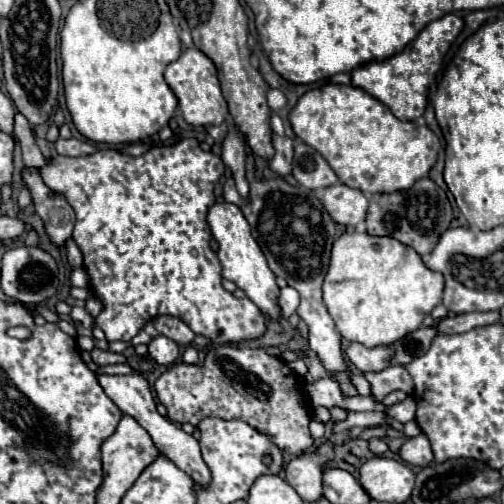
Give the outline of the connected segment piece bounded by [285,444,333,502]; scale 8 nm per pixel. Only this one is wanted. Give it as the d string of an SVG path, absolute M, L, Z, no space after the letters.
M321 444L315 454L299 456L285 466L285 480L305 502L317 502L323 496L321 472L333 458L329 444Z

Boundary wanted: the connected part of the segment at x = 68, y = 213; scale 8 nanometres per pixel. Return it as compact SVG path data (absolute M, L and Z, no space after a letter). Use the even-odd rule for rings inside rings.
M23 168L23 184L31 192L35 214L43 220L45 232L53 246L63 248L75 226L75 212L63 194L53 192L41 178L39 168Z

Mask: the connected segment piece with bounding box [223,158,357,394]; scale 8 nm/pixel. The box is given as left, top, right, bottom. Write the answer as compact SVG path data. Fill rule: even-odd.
M253 158L247 160L247 180L251 184L249 202L245 202L237 194L235 182L223 184L223 200L233 202L243 210L247 222L251 224L253 238L257 240L257 244L261 246L261 250L269 262L269 268L275 274L281 274L287 280L287 284L299 292L301 304L297 308L297 314L303 318L303 322L309 328L311 350L319 356L319 360L327 372L337 372L337 376L333 376L333 380L337 380L341 384L341 390L345 390L345 394L357 394L357 390L347 382L339 334L337 334L335 322L329 316L329 312L323 304L323 298L321 298L321 284L327 274L329 252L331 252L331 246L335 240L335 222L331 220L331 216L323 208L323 204L307 188L289 186L281 178L275 178L269 182L255 180Z

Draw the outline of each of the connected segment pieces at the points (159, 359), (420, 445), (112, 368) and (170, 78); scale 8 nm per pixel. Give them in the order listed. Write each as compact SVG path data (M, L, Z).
M157 336L149 342L149 354L157 364L171 366L179 358L179 346L167 336Z
M419 434L415 438L409 438L407 442L403 442L403 446L399 448L399 458L411 466L427 466L433 462L433 454L431 454L431 446L429 440L425 438L425 434Z
M111 364L105 366L105 368L99 368L99 371L109 375L127 375L137 372L137 370L133 370L129 364Z
M187 48L179 56L179 60L171 62L165 70L165 80L171 86L171 90L175 92L177 100L179 100L179 108L181 108L187 124L211 126L211 124L221 124L227 118L227 102L221 94L217 68L199 48Z

